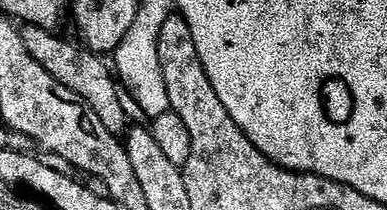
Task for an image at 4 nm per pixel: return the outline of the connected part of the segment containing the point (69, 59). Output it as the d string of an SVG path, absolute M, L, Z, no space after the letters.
M23 25L20 33L24 40L24 48L28 48L32 60L36 60L36 64L40 64L40 68L48 71L57 82L64 84L64 88L76 92L76 96L81 98L91 110L94 110L96 116L100 116L104 128L108 128L116 136L121 135L127 129L128 119L117 96L119 83L116 81L111 67L107 63L106 67L102 63L105 61L99 55L93 54L91 50L87 50L73 41L71 41L72 43L57 42L51 31L41 30L39 26Z

